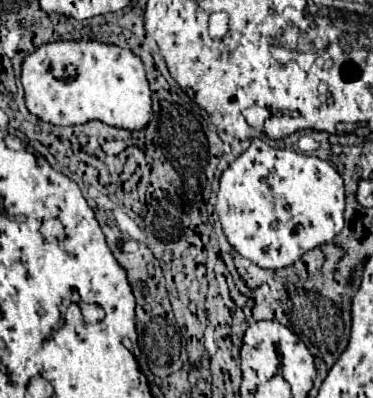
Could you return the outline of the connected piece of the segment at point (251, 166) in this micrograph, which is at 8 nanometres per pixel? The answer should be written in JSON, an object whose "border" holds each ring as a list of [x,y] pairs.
{"border":[[[253,139],[249,149],[243,151],[221,175],[221,187],[217,193],[215,211],[223,225],[223,233],[229,239],[231,247],[253,261],[263,269],[281,269],[293,265],[303,253],[329,243],[343,229],[343,211],[345,211],[345,189],[341,175],[333,169],[331,163],[289,151],[273,149],[261,139]]]}

